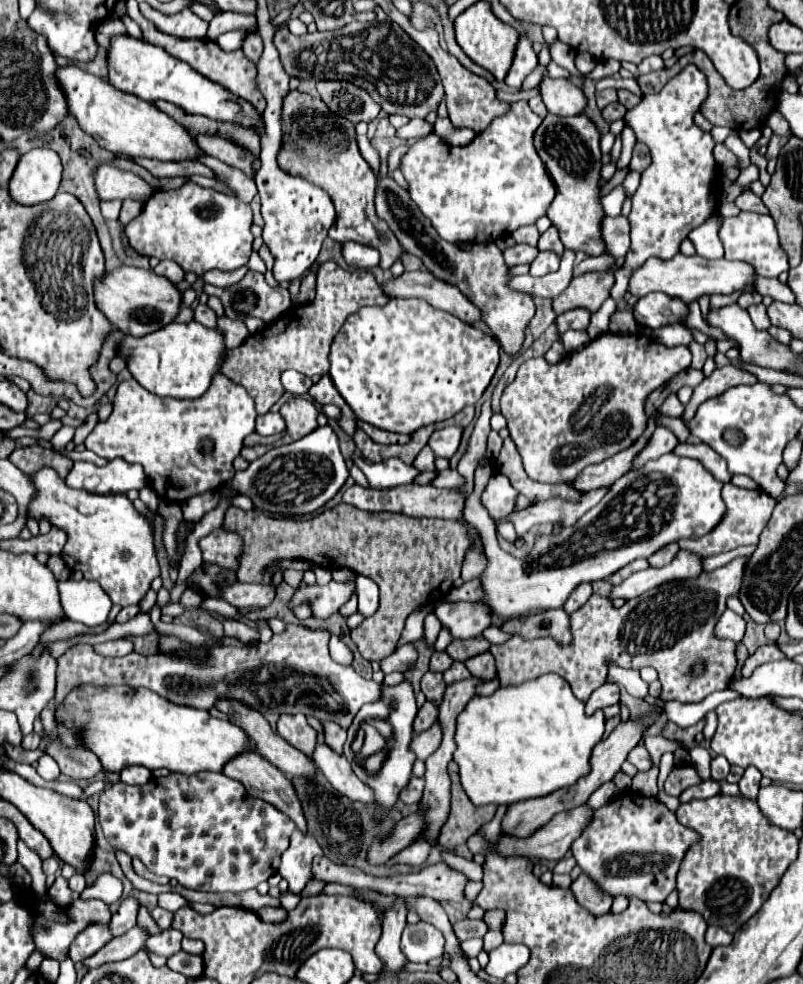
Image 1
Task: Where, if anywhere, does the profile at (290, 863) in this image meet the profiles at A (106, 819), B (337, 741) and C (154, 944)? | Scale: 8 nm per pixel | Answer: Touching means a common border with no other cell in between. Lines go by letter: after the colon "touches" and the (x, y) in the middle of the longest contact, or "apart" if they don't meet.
A: touches (285, 850)
B: apart
C: apart

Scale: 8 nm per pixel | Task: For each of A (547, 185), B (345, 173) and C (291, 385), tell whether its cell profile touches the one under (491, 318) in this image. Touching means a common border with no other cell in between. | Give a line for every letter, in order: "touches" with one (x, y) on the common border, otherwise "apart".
A: touches (428, 219)
B: touches (373, 173)
C: apart

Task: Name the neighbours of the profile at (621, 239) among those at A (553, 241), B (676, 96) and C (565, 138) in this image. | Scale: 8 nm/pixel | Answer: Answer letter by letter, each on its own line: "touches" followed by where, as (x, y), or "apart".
A: apart
B: touches (629, 237)
C: touches (602, 235)

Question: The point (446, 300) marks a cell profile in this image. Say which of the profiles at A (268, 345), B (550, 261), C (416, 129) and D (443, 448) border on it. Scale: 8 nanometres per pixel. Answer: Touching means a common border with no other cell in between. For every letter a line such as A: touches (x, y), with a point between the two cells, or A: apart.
A: touches (385, 292)
B: apart
C: apart
D: apart

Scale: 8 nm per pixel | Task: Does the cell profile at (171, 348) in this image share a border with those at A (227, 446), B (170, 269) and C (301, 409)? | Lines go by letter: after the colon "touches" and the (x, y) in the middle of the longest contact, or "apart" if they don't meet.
A: touches (174, 396)
B: apart
C: apart

